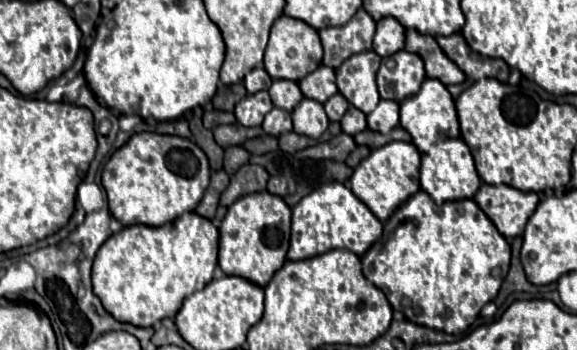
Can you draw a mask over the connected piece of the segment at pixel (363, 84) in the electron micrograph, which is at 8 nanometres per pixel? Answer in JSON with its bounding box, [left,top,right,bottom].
[337,51,381,113]

